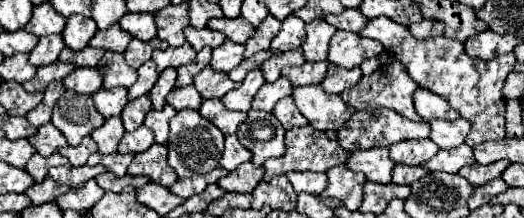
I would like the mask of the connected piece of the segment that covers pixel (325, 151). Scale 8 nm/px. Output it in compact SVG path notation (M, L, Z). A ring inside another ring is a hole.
M306 125L306 127L292 127L290 131L286 131L286 151L282 157L276 159L268 159L264 163L264 181L270 181L272 177L284 175L288 171L328 171L334 165L346 163L348 159L348 151L342 149L338 145L336 139L330 139L324 131L316 131L314 127Z

